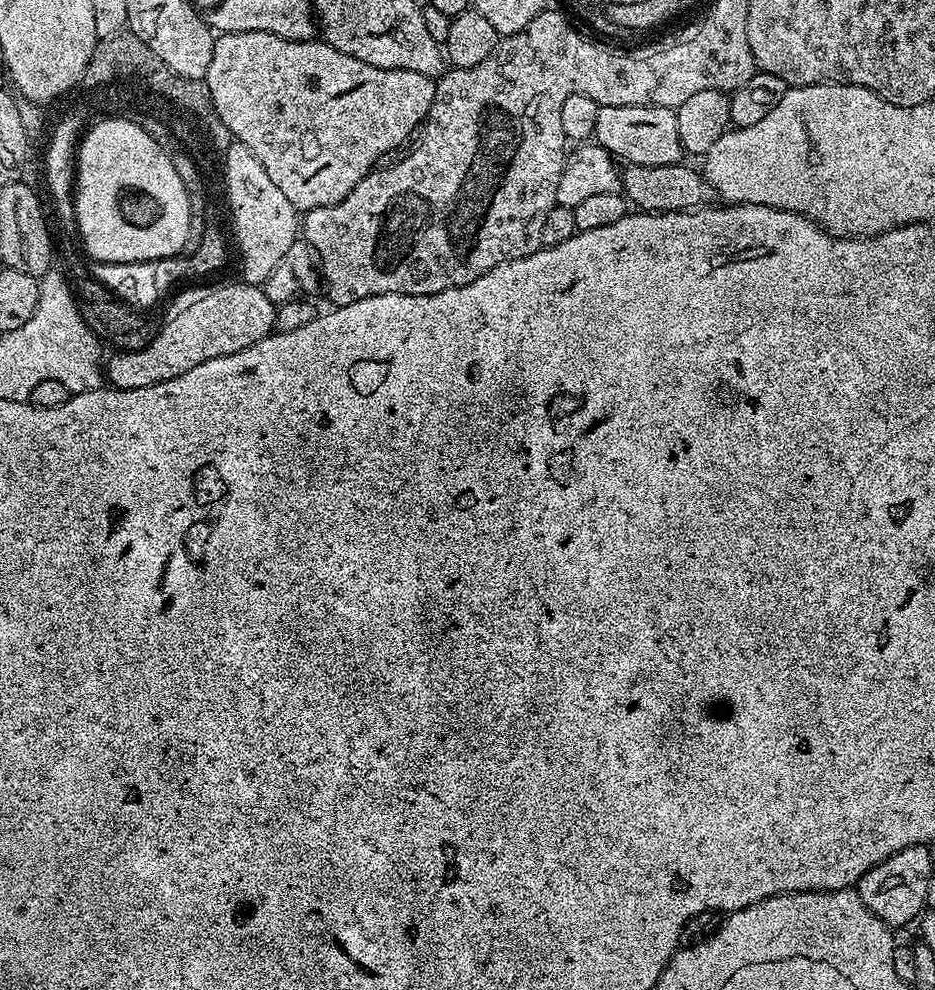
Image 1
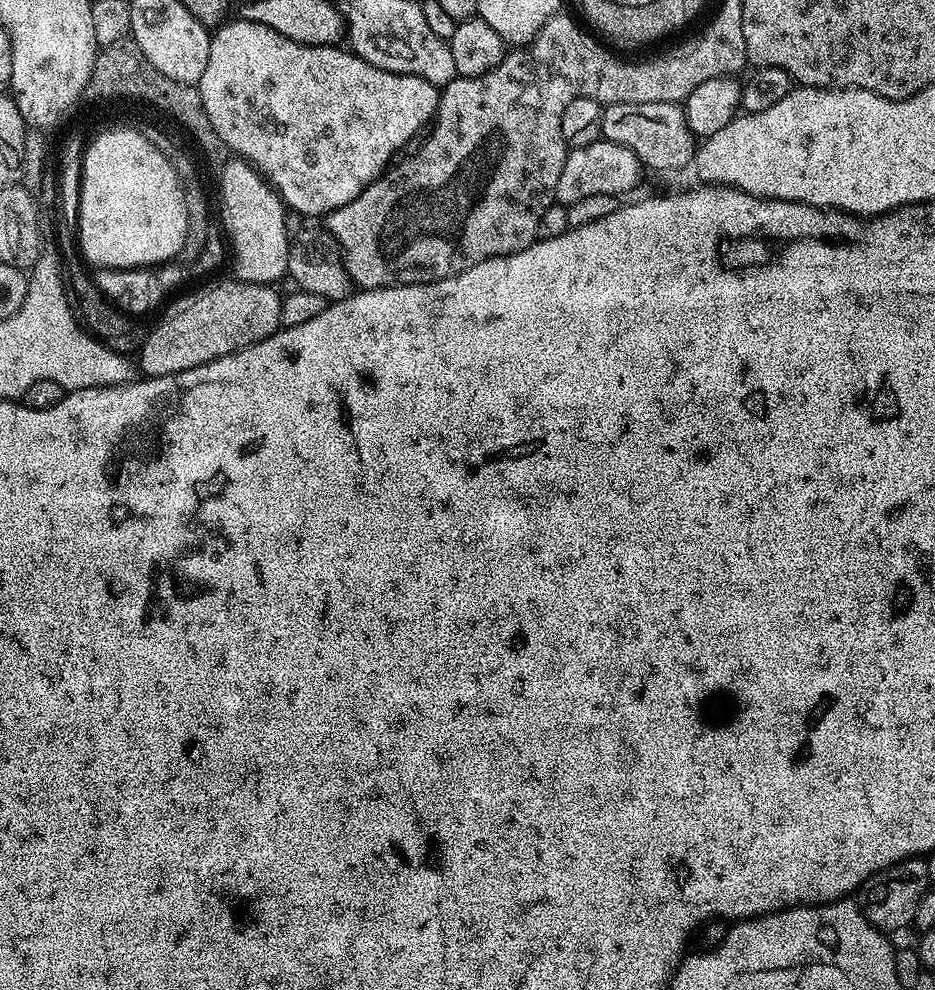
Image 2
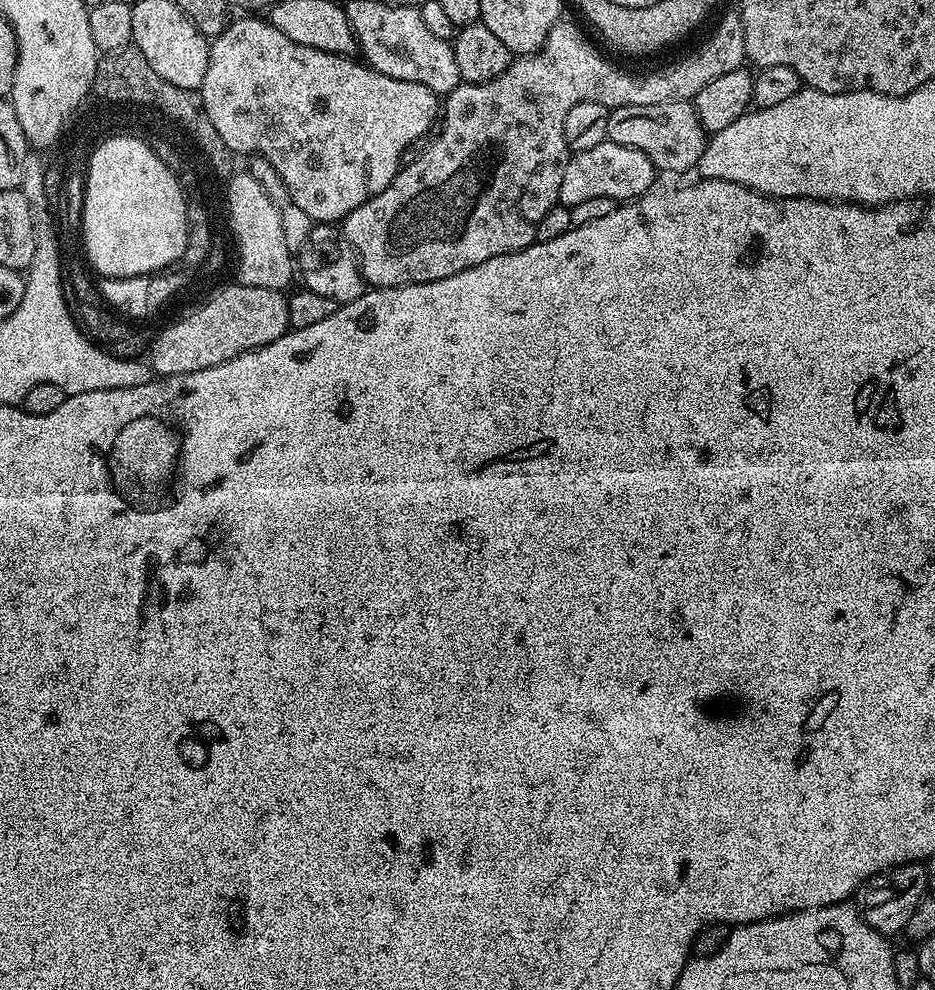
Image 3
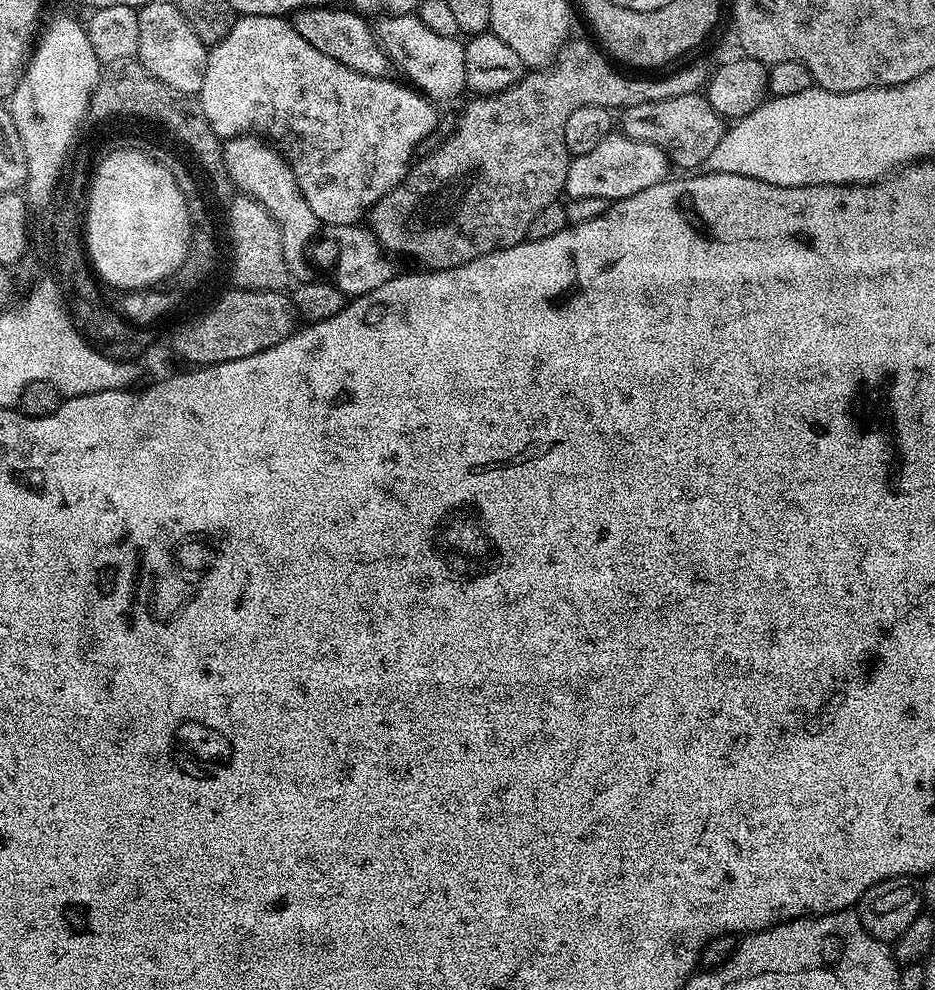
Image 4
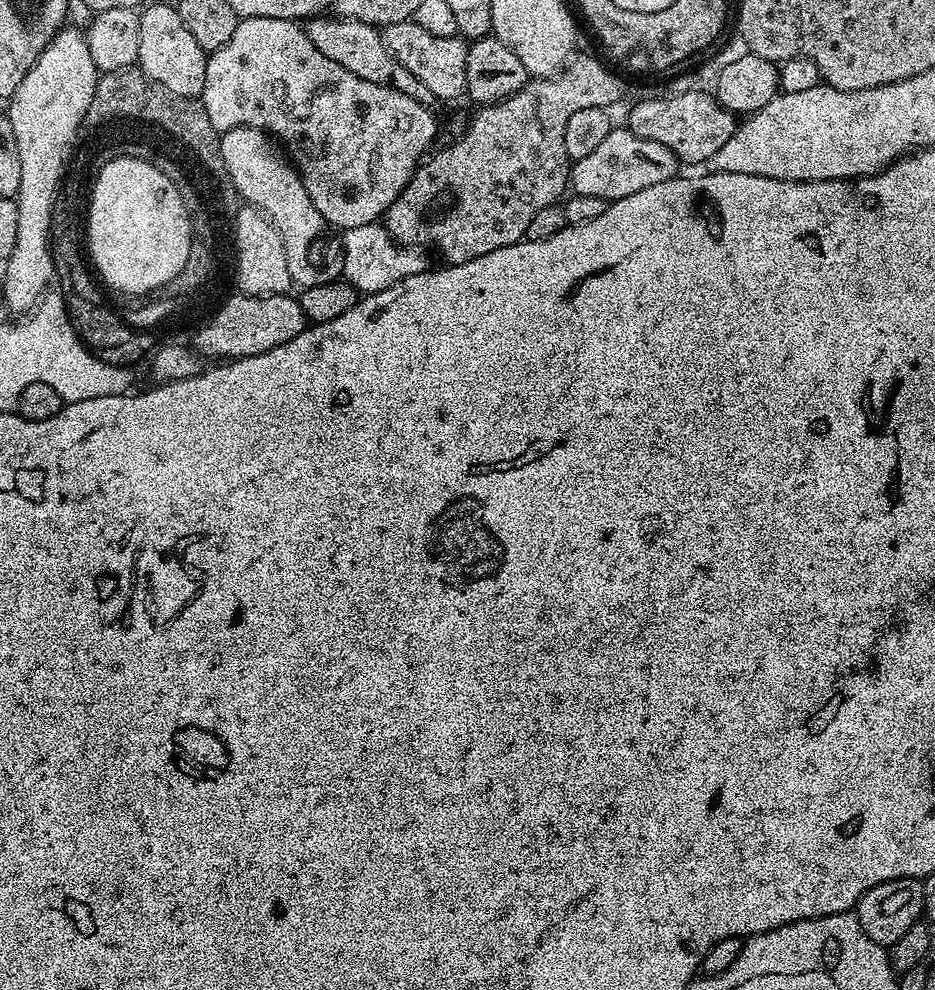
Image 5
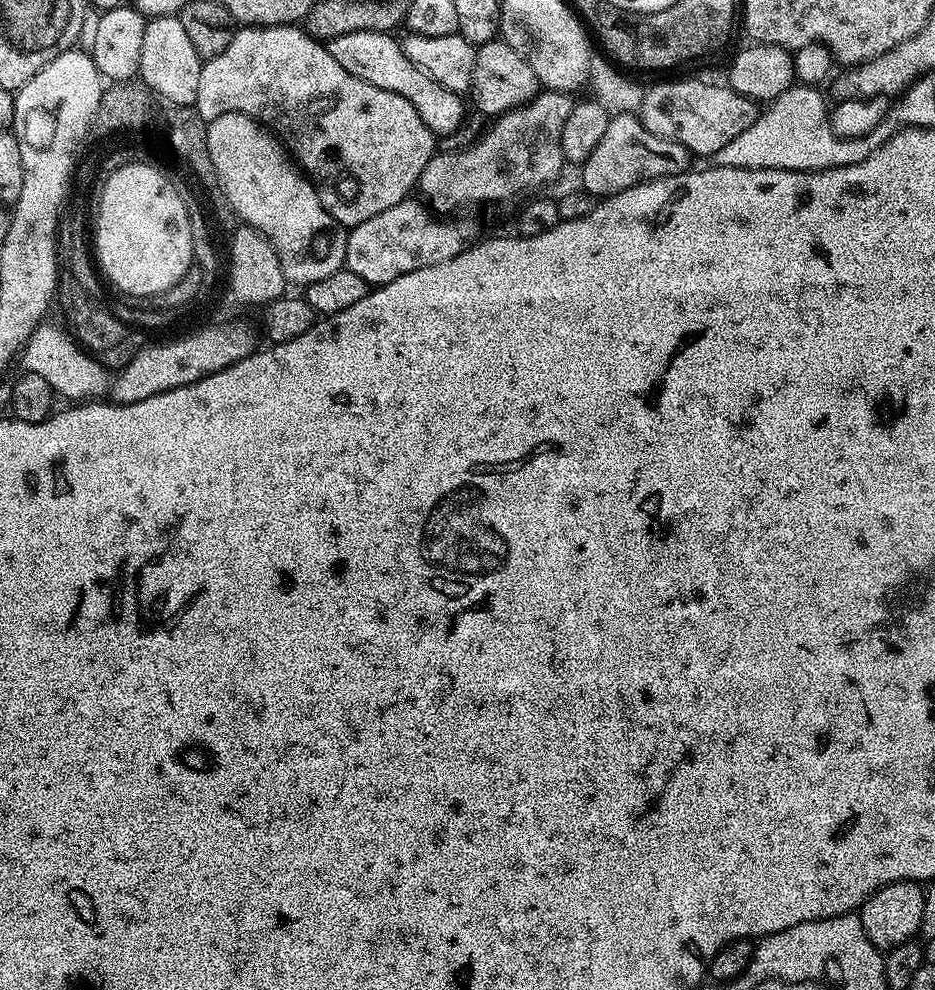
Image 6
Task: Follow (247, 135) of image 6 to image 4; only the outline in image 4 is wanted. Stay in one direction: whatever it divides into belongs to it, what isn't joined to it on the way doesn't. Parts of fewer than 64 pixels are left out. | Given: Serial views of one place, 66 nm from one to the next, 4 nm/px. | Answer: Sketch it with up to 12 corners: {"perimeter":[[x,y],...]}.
{"perimeter":[[251,134],[228,148],[236,180],[280,228],[289,273],[307,281],[314,210],[292,167]]}

